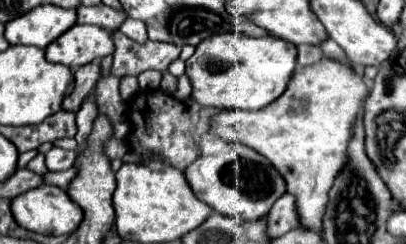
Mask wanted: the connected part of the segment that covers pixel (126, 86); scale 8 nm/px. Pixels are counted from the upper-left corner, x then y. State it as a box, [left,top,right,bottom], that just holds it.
[121,75,139,101]

